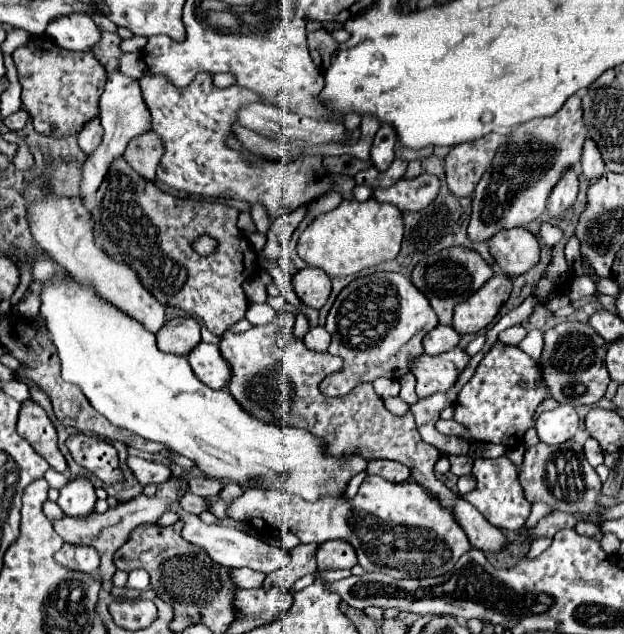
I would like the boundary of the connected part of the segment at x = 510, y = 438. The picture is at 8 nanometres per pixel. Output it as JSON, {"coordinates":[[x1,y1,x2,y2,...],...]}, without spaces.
{"coordinates":[[495,341,477,365,475,375,459,391,453,405,453,419,467,427,463,437,467,441,503,443,505,447,521,445,525,431,533,427,533,413,537,405,549,397,547,387,539,379,541,375,537,363,527,353,523,353,517,345,503,345,501,341]]}

